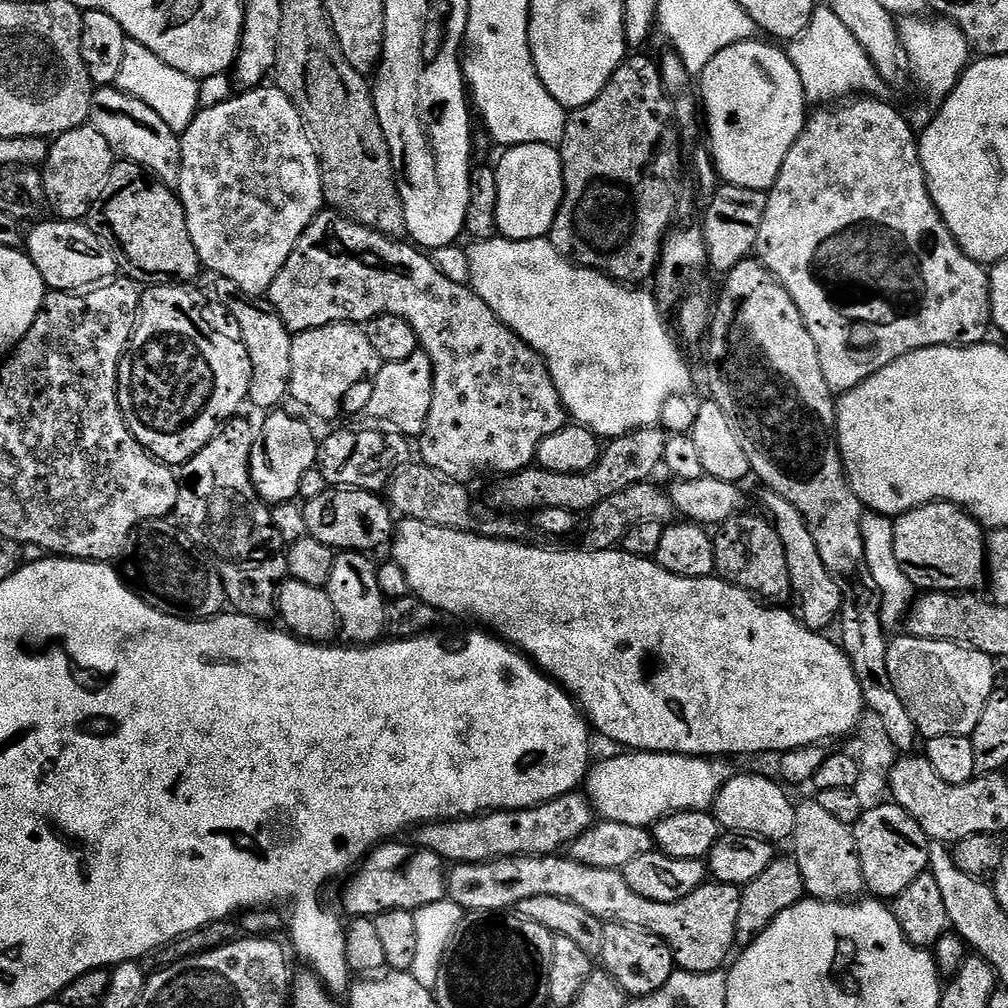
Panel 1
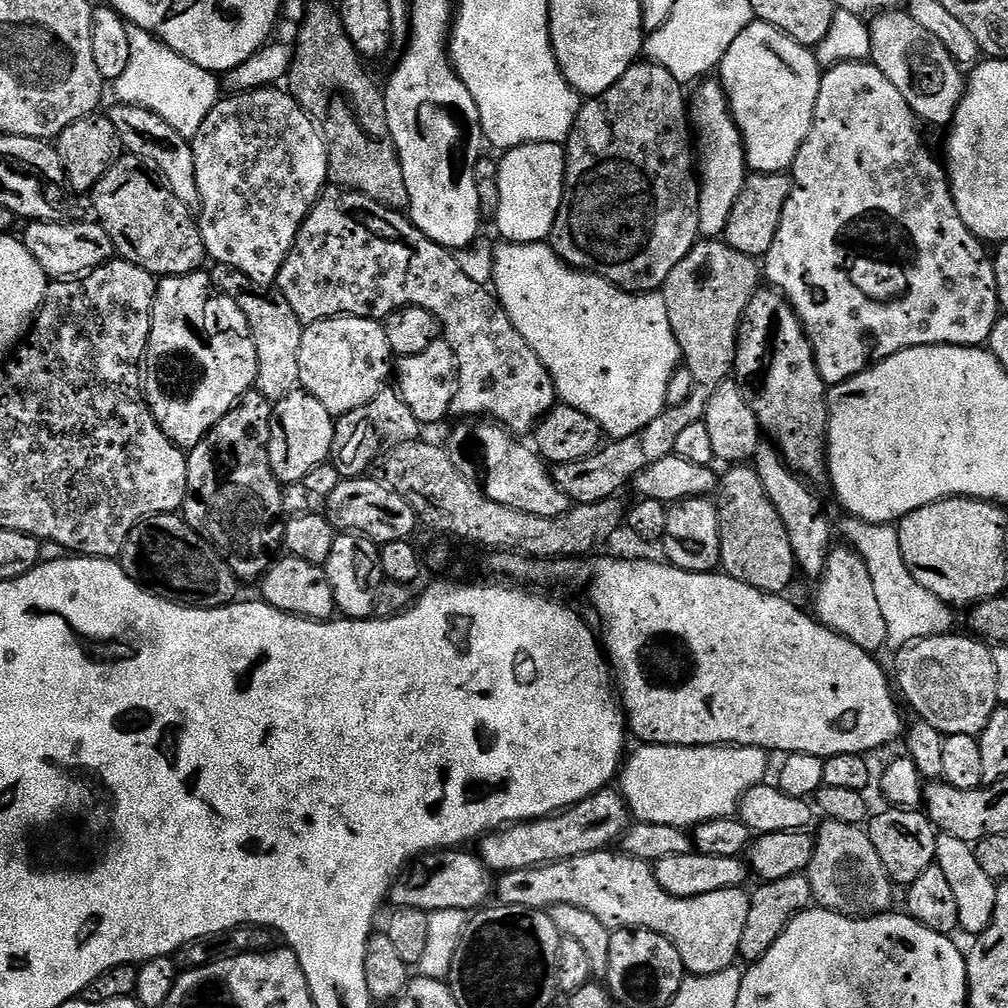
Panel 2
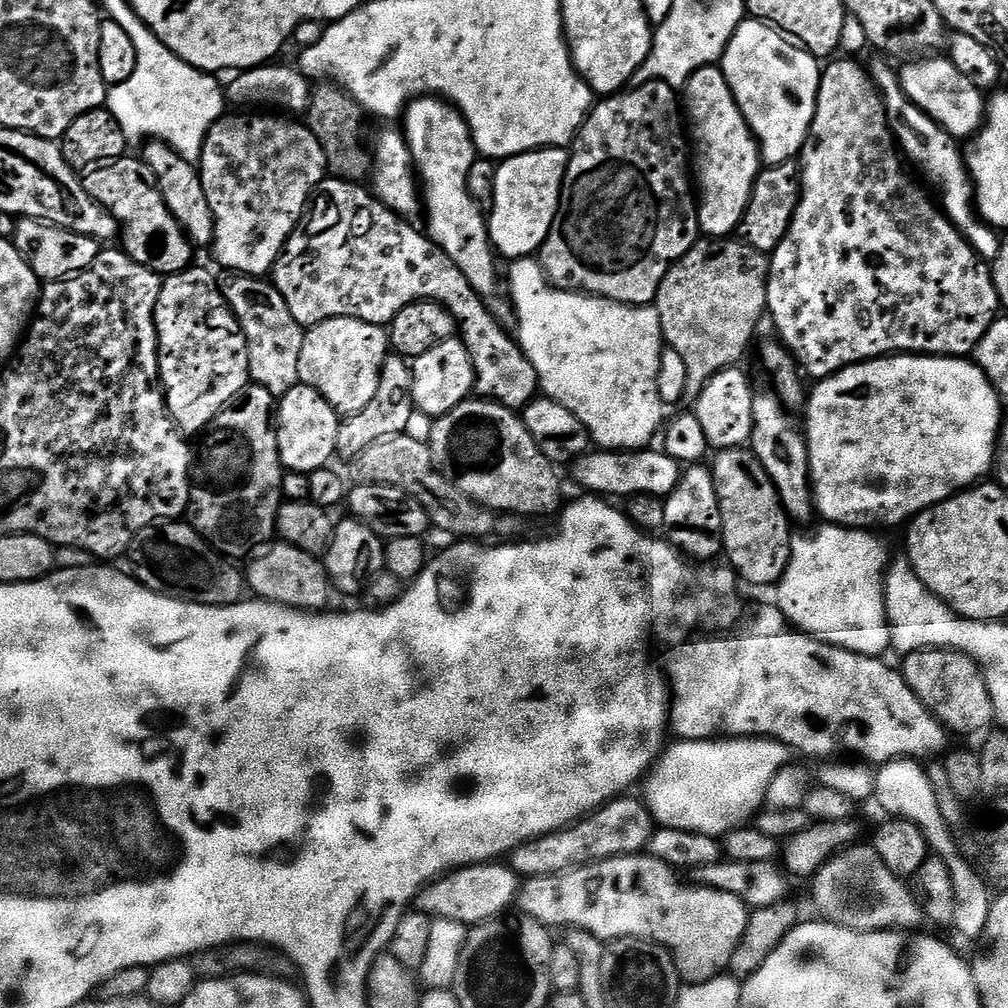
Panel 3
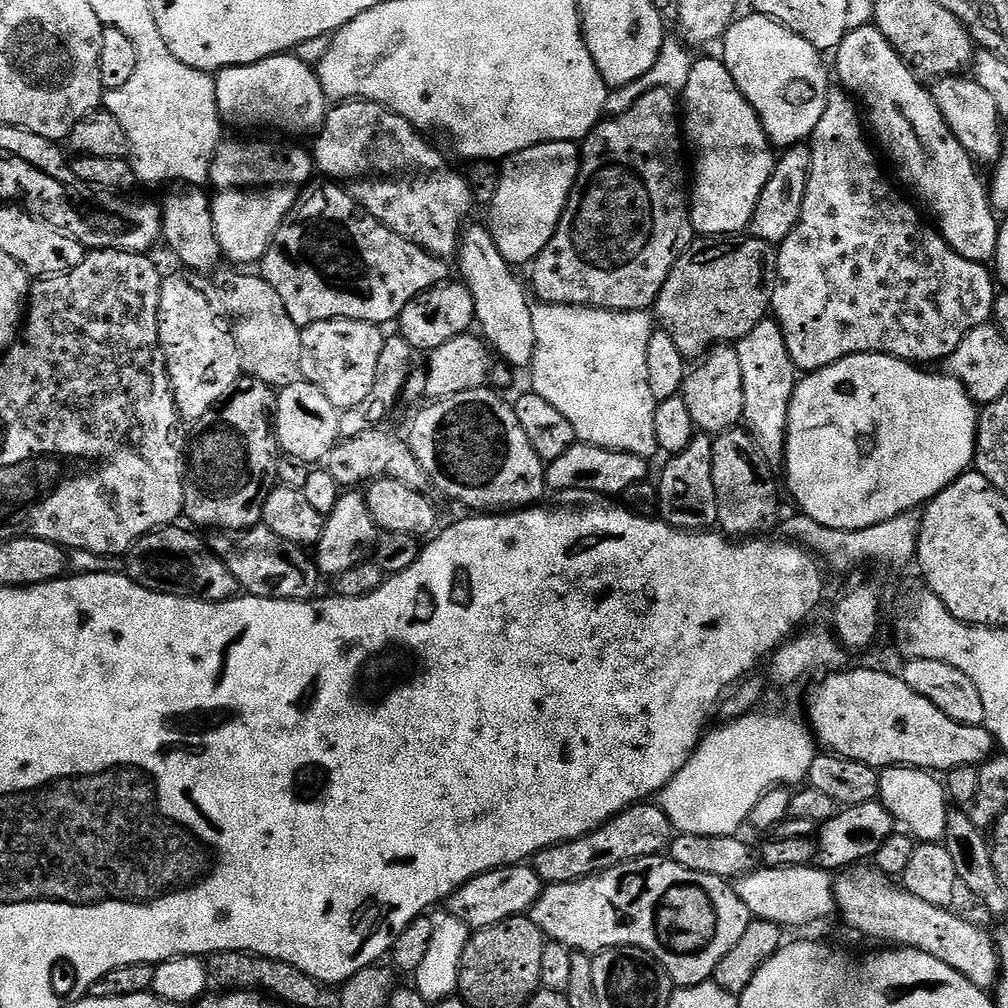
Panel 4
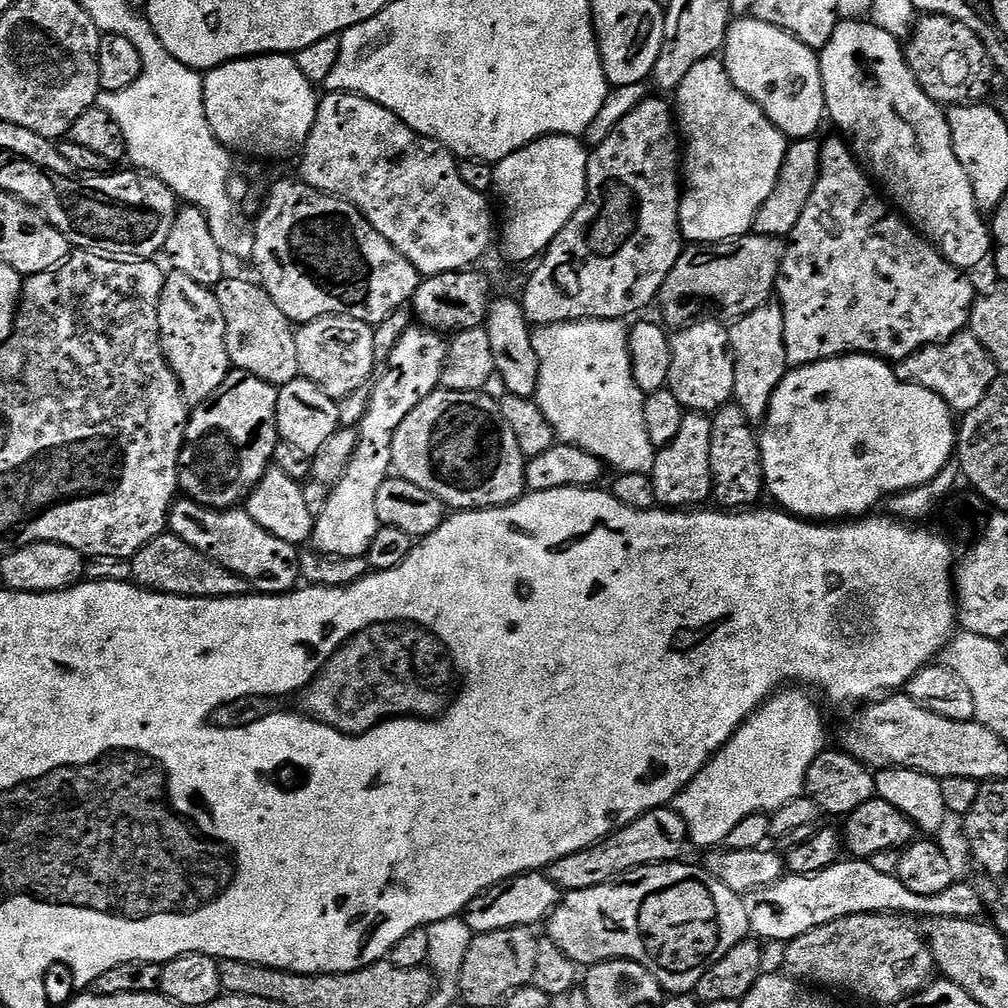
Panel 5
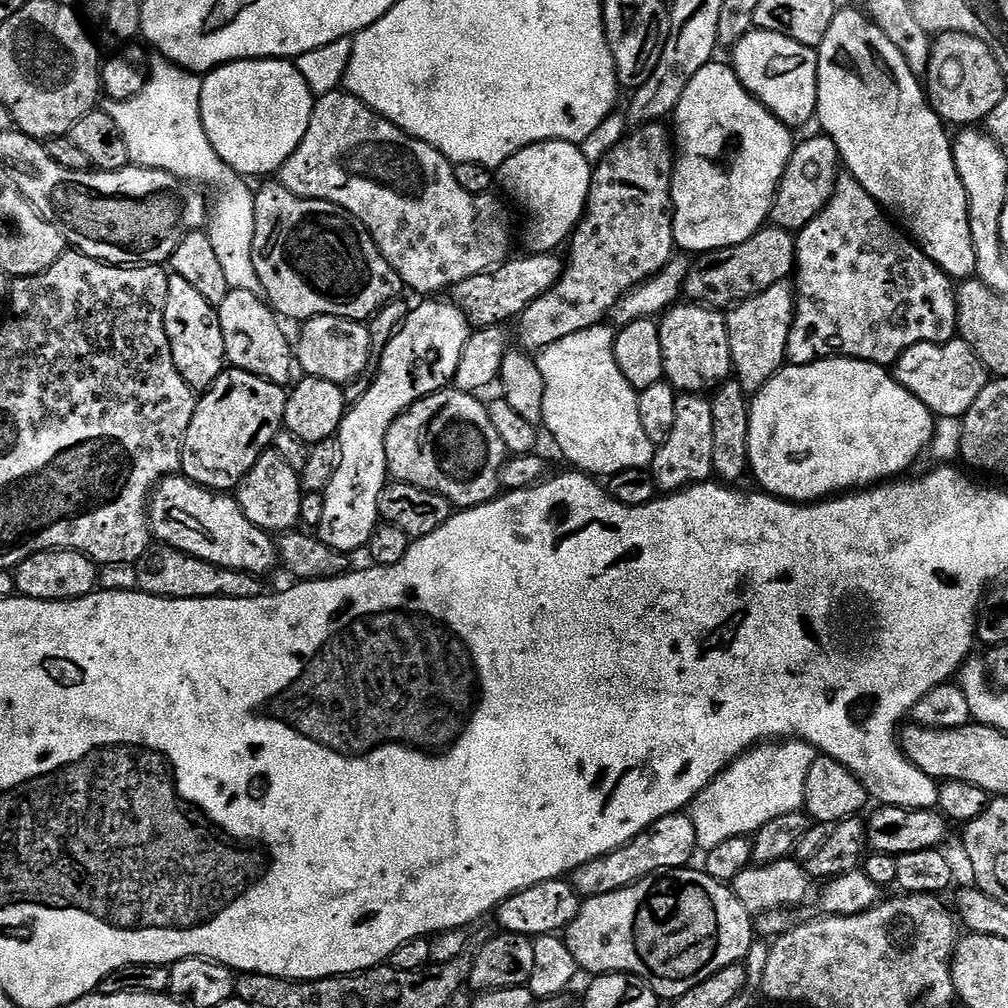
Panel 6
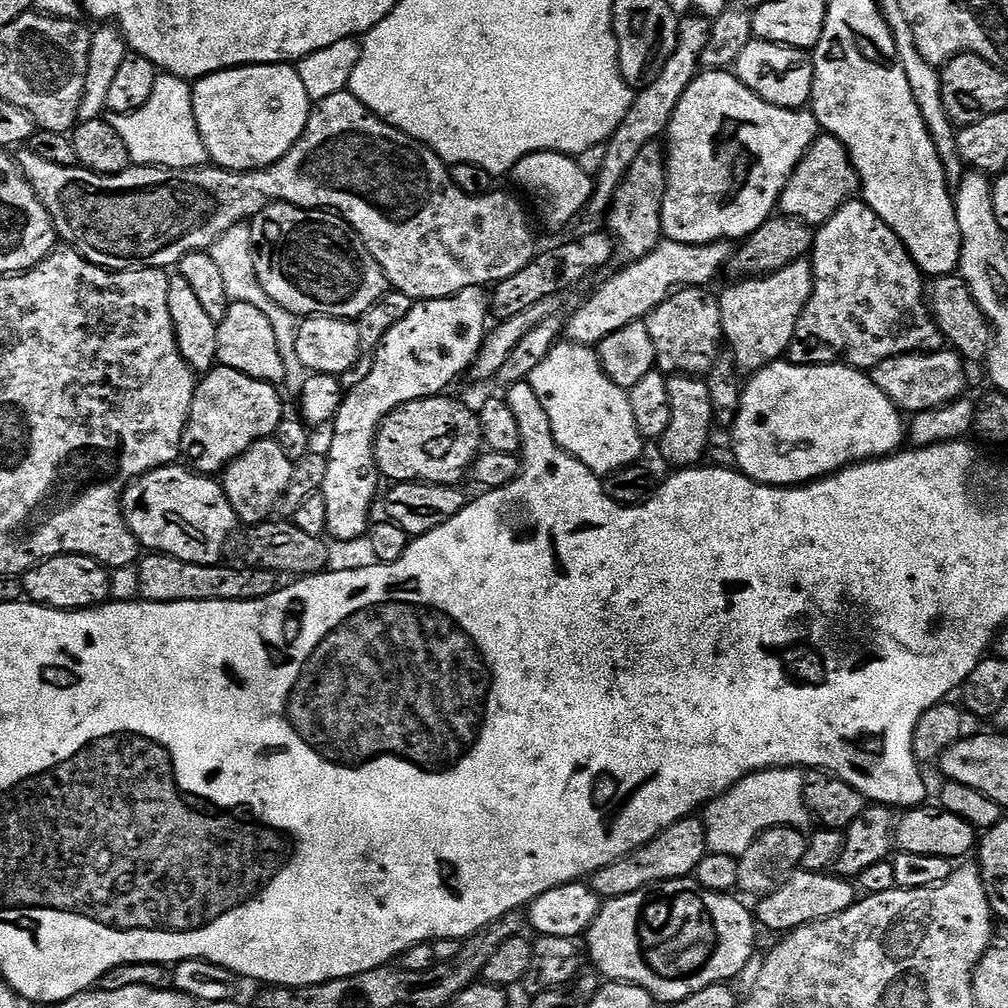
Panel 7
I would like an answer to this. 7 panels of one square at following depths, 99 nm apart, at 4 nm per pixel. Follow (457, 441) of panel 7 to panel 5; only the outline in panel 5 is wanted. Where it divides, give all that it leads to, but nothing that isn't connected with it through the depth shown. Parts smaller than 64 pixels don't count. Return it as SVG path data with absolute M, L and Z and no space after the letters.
M437 390L398 426L392 443L395 475L422 486L449 509L504 508L525 495L526 457L495 399L478 392Z

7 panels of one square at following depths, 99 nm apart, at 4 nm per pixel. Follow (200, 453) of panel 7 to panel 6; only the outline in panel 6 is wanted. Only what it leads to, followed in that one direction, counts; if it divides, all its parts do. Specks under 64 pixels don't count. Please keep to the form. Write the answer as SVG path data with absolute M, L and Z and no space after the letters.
M229 367L196 401L194 418L190 418L180 451L180 472L193 484L209 488L212 492L228 494L239 488L246 474L250 474L254 462L273 447L276 435L284 428L287 401L288 392L279 384L272 384L241 368Z

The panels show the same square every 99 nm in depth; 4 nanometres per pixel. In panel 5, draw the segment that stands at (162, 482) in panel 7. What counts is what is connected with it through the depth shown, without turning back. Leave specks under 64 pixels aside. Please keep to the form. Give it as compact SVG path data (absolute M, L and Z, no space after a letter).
M180 498L173 504L168 515L167 531L171 535L182 538L182 542L186 542L186 546L194 546L194 550L206 554L206 558L218 562L226 570L241 576L248 583L249 589L255 590L257 593L266 596L283 596L293 591L301 583L301 549L290 542L282 542L282 538L274 538L274 534L262 530L262 526L258 526L258 522L254 522L254 518L250 518L250 514L243 507L204 508L198 502Z

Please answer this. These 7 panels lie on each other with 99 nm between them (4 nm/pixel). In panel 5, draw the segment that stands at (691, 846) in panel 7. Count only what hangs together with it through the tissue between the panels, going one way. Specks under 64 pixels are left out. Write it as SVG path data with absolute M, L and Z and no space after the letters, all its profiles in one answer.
M675 807L656 808L639 816L634 822L618 832L613 832L605 840L599 840L591 848L570 854L566 858L558 858L546 869L546 875L561 893L574 890L590 890L594 886L609 884L612 880L633 872L635 868L651 864L670 864L681 859L684 847L689 847L688 827L686 822L676 813Z

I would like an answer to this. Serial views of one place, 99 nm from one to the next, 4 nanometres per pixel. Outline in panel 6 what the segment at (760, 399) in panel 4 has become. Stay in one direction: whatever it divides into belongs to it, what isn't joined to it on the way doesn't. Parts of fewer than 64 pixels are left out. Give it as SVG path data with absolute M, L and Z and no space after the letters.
M788 280L770 286L770 290L762 290L762 294L754 298L743 300L727 313L734 378L744 392L755 394L762 390L762 386L766 386L766 382L770 382L770 378L785 367L795 317L796 293Z

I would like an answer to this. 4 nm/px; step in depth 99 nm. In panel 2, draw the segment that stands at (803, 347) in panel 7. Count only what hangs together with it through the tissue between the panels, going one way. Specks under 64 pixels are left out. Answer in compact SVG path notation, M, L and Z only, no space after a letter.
M852 60L848 63L833 64L827 71L821 75L820 89L818 90L818 98L816 99L816 109L814 110L814 118L812 119L812 128L808 131L806 142L802 142L802 146L798 150L796 160L792 163L790 175L792 178L792 189L788 195L786 206L782 210L782 222L778 226L778 234L774 234L774 246L770 246L770 250L762 258L762 276L771 287L777 289L781 296L792 305L792 309L796 312L797 318L800 319L800 325L804 327L804 333L808 335L808 341L812 344L812 352L816 355L816 365L818 372L825 385L841 384L850 378L854 378L860 372L864 372L872 365L882 362L886 358L890 358L894 354L898 354L902 350L910 350L918 346L930 346L931 344L957 344L959 348L974 348L984 346L989 343L991 331L998 319L1002 316L1000 299L998 298L998 290L996 289L996 265L990 252L987 252L985 245L977 240L975 234L968 229L962 222L962 218L956 209L956 203L952 201L952 189L946 179L945 169L938 161L932 157L930 149L924 145L924 140L920 137L921 125L918 123L917 116L910 110L910 106L906 102L906 98L902 98L901 92L886 78L885 74L871 62L861 62Z

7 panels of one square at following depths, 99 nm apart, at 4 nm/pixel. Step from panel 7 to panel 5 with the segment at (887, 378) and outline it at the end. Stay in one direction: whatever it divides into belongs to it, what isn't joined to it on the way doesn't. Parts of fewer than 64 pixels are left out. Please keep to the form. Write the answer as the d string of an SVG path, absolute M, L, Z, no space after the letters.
M970 330L959 332L945 344L921 348L914 355L899 361L894 371L900 381L933 390L958 414L974 410L1000 374L992 356Z

